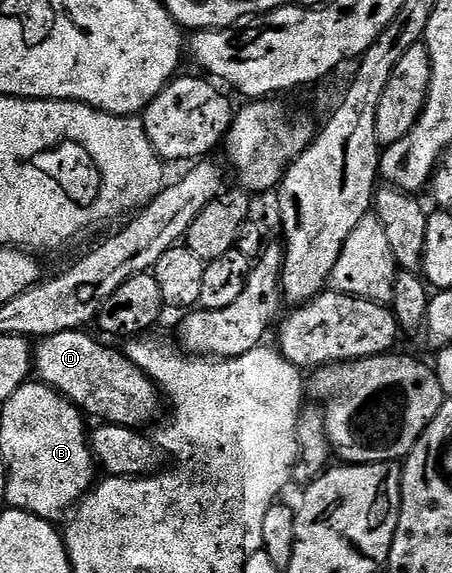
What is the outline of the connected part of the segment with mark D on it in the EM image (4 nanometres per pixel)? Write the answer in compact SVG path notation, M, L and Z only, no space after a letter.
M88 330L68 331L67 333L55 333L40 340L35 347L35 375L48 387L53 387L63 397L67 397L86 416L94 415L97 421L135 427L148 428L148 423L156 417L163 407L163 395L158 384L145 371L141 371L130 361L124 350L108 347L97 339L89 336Z

